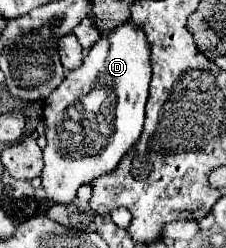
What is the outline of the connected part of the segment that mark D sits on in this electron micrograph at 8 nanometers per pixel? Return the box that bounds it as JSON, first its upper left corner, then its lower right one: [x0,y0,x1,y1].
[43,19,151,203]

